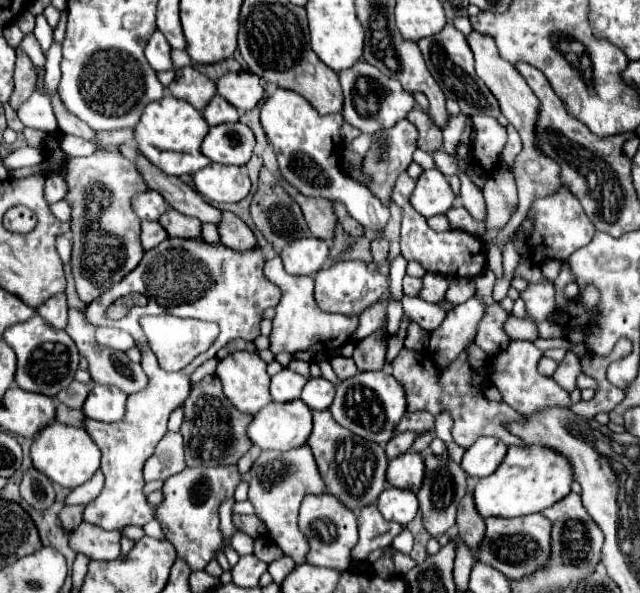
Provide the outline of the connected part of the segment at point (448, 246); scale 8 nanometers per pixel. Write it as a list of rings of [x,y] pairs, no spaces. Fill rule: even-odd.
[[[400,173],[394,189],[392,189],[392,201],[402,209],[402,257],[406,261],[418,261],[422,263],[422,267],[430,273],[440,273],[440,275],[450,275],[450,277],[476,277],[486,269],[486,247],[484,243],[464,231],[456,231],[456,229],[448,229],[444,233],[432,231],[426,225],[426,219],[420,215],[412,205],[410,205],[410,195],[414,191],[414,179],[408,177],[408,173]]]

